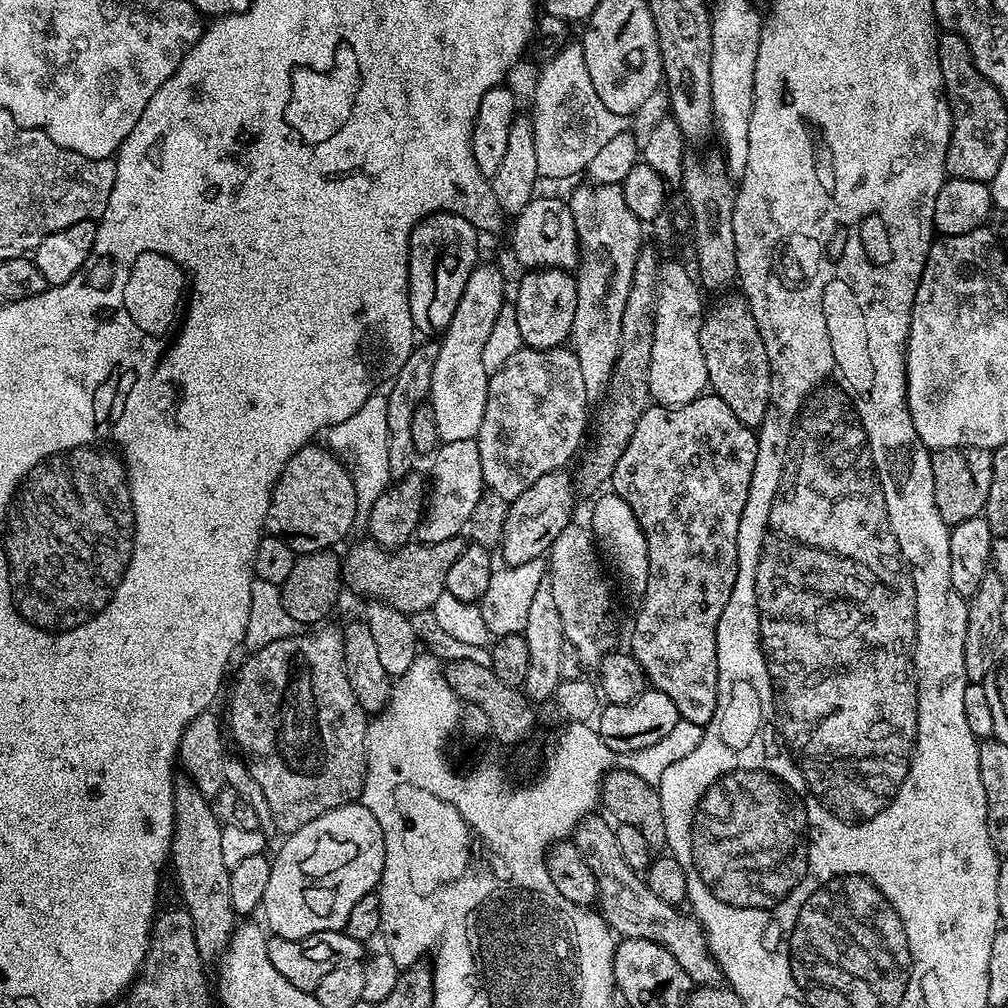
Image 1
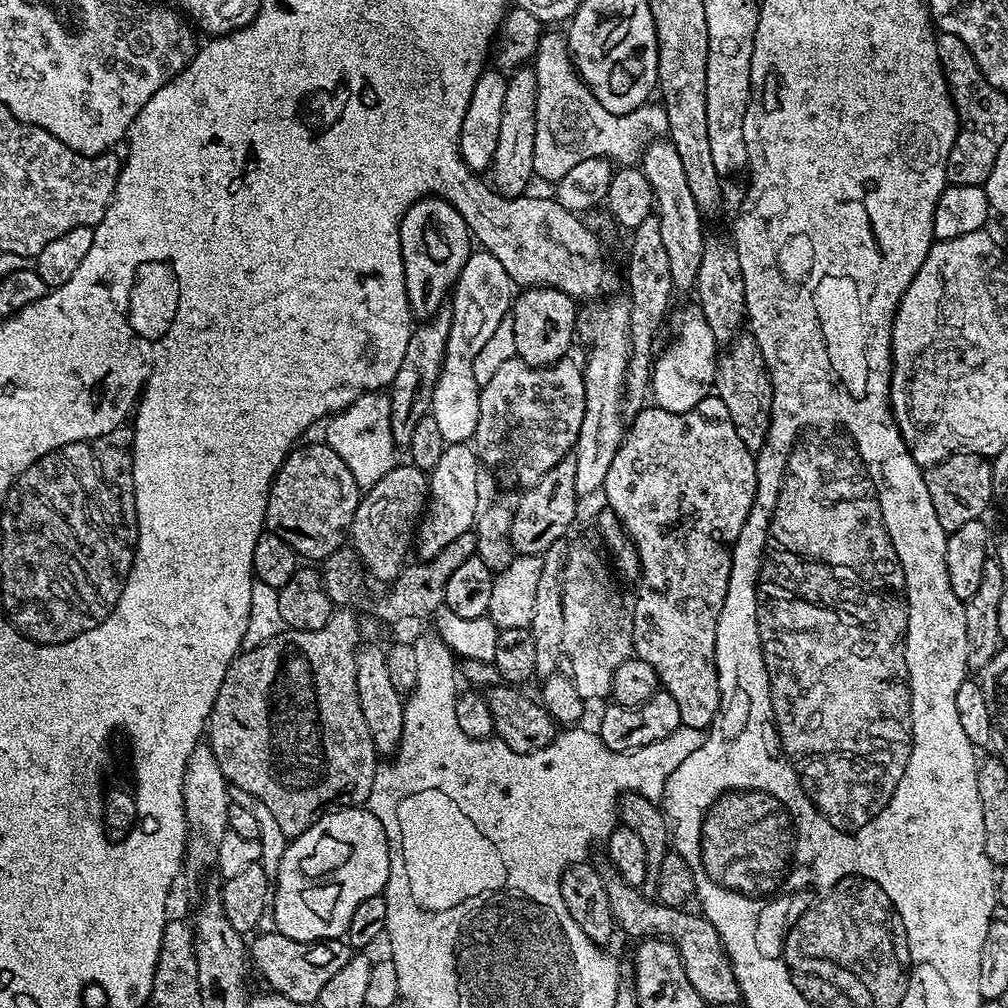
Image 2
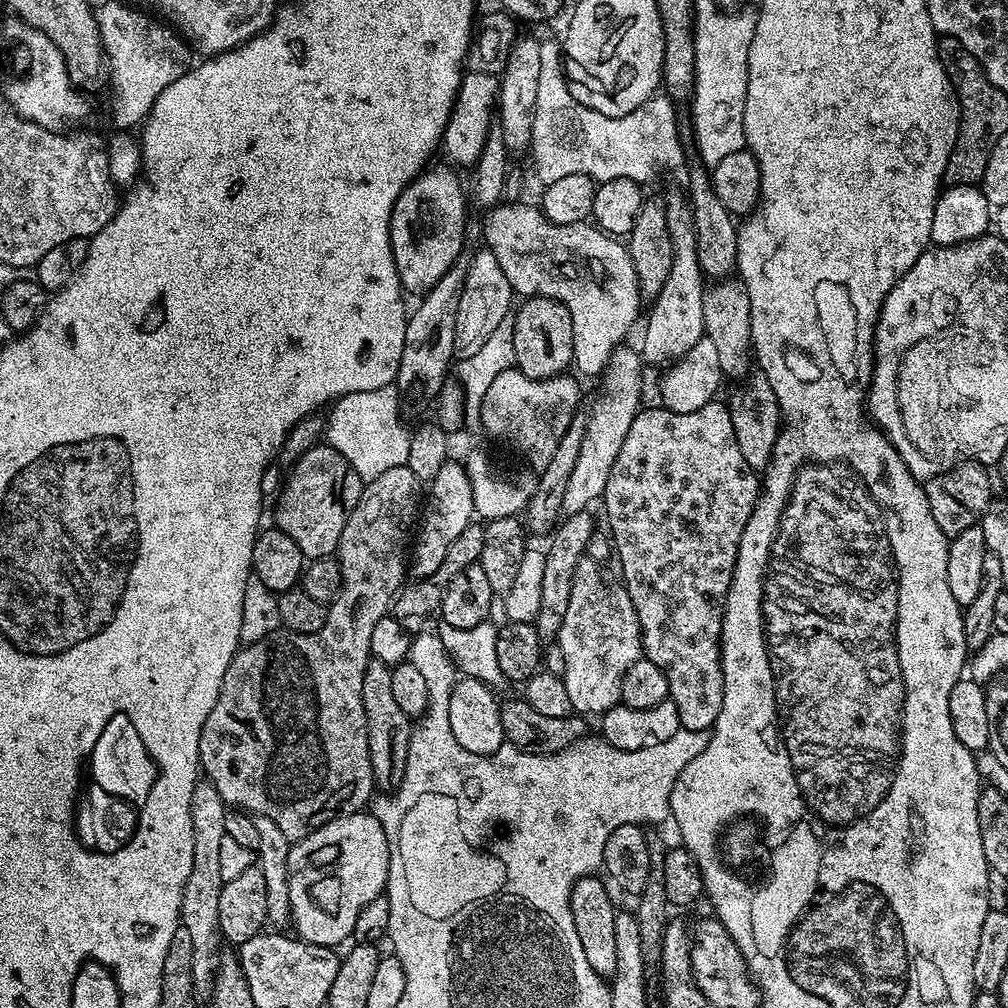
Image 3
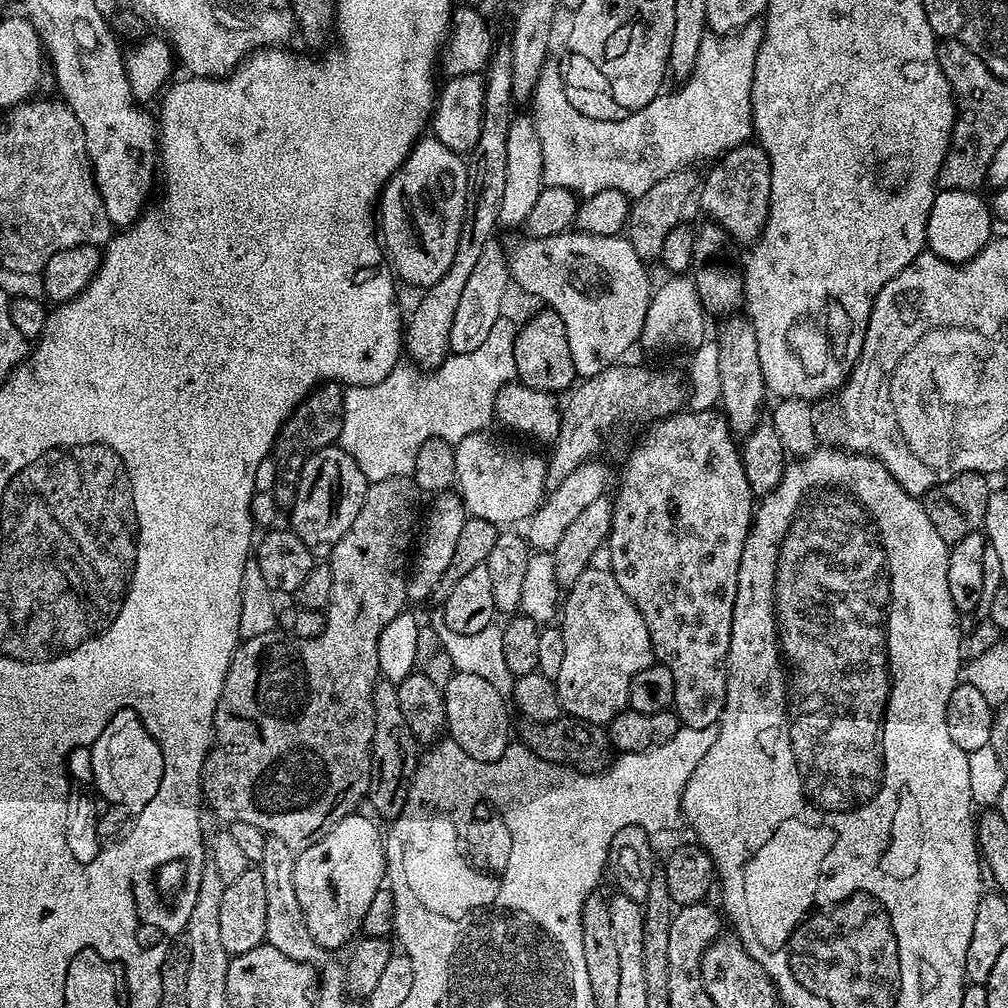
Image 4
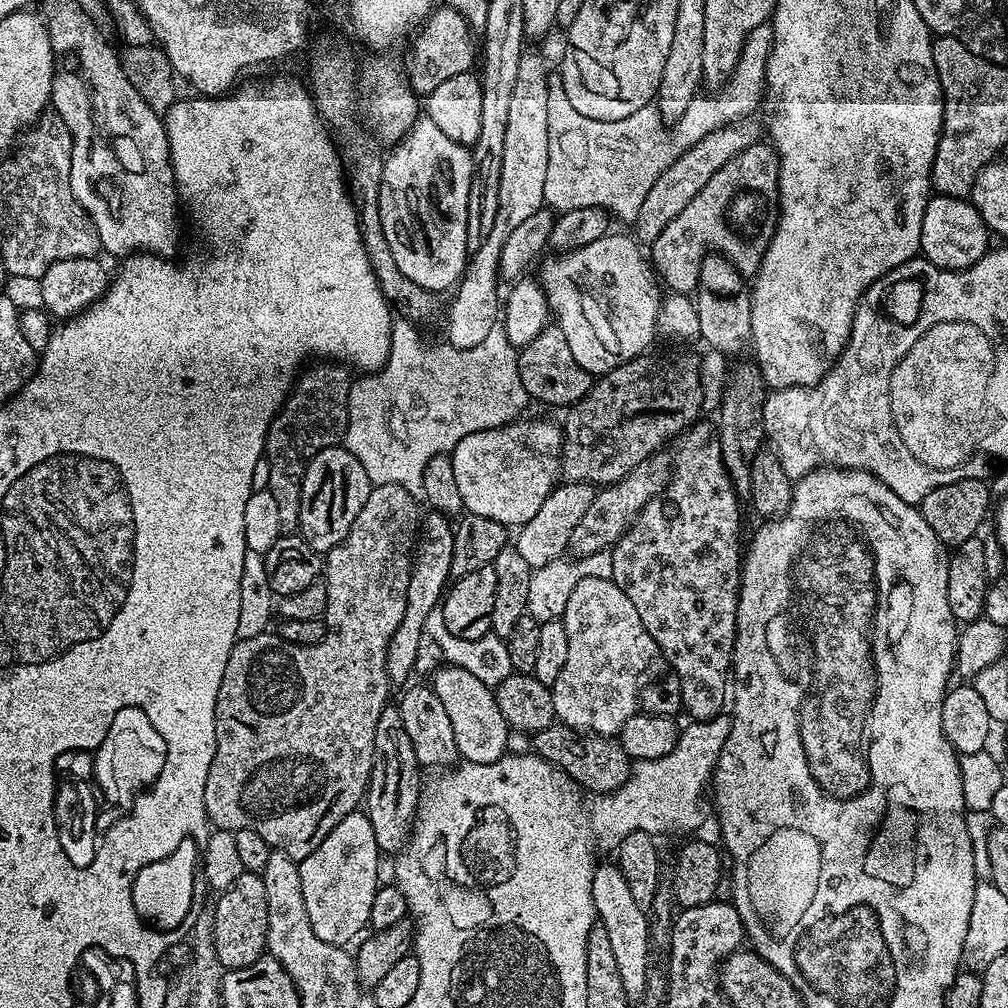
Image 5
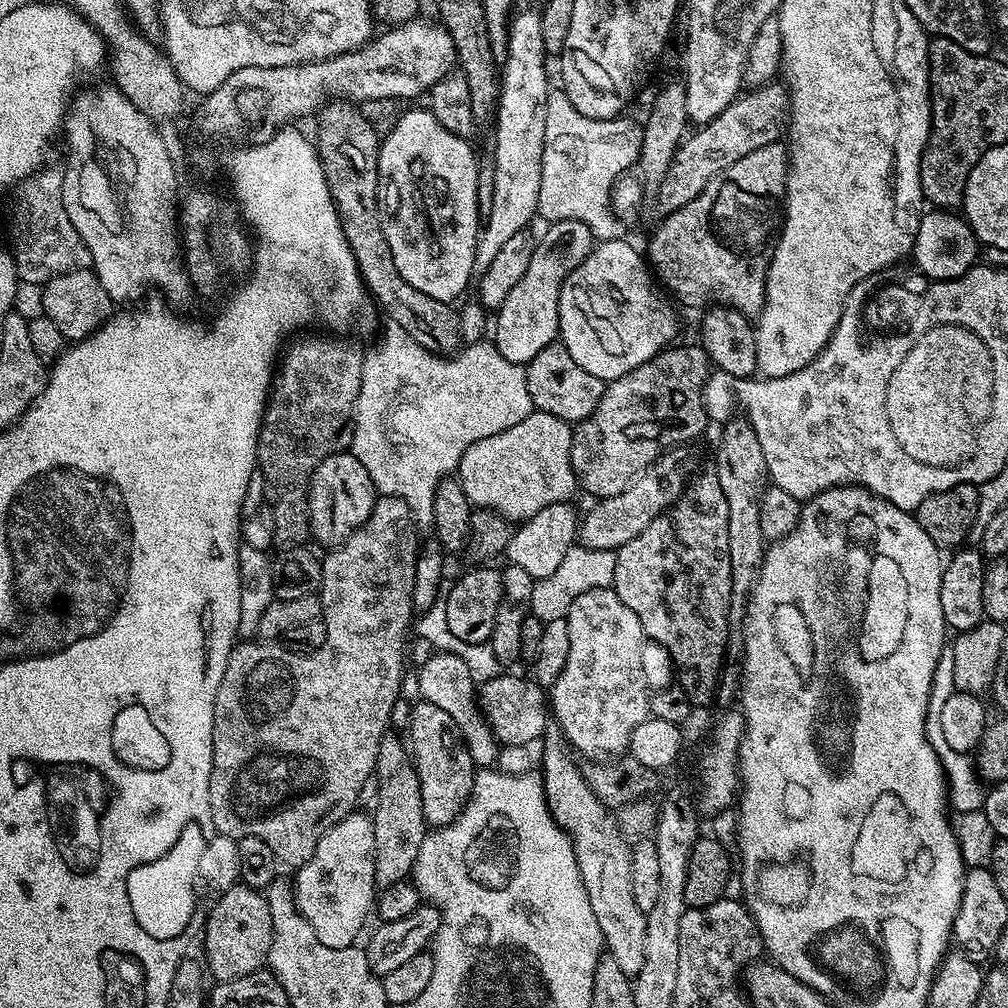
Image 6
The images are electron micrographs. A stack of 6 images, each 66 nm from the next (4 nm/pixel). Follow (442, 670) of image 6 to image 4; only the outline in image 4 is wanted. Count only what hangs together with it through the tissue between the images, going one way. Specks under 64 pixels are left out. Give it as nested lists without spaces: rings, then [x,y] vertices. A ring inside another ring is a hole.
[[[460,671],[452,674],[442,686],[442,691],[445,727],[449,739],[475,761],[497,761],[508,749],[512,740],[506,698],[500,695],[488,680]]]

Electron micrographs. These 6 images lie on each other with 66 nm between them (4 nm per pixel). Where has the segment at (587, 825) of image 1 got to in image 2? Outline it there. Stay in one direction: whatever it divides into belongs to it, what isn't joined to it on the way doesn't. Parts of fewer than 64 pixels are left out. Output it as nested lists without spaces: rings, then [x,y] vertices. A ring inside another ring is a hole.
[[[615,874],[605,879],[605,886],[615,927],[619,931],[621,928],[628,936],[636,936],[635,938],[670,941],[682,958],[682,966],[686,970],[686,978],[690,978],[690,986],[698,990],[705,1005],[732,1004],[740,1000],[738,978],[734,978],[732,963],[726,954],[722,938],[703,914],[688,912],[684,908],[667,908],[665,904],[653,902],[641,889],[630,886],[621,876]]]

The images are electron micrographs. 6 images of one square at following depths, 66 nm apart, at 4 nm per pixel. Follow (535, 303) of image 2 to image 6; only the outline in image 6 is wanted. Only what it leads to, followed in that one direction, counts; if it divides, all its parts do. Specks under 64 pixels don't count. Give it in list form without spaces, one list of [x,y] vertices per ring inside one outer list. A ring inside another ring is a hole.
[[[563,342],[546,346],[546,350],[534,354],[534,358],[525,367],[526,386],[530,386],[530,398],[537,412],[554,414],[569,422],[585,420],[598,406],[606,384],[594,374],[582,370],[566,350]]]

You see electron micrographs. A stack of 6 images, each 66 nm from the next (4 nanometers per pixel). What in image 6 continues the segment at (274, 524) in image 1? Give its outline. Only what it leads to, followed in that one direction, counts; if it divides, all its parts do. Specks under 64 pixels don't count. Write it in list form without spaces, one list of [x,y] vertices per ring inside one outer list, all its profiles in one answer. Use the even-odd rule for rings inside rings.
[[[351,451],[326,458],[312,471],[312,478],[308,481],[308,531],[311,539],[327,546],[343,544],[354,530],[368,521],[377,499],[378,493],[370,474],[366,474],[366,466],[362,466]]]

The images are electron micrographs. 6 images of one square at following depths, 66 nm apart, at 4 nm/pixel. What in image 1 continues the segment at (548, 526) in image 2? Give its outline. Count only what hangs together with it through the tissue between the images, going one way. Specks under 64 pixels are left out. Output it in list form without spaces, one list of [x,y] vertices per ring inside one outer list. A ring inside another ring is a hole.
[[[559,468],[550,474],[542,474],[542,478],[538,478],[538,482],[534,482],[534,486],[530,486],[523,494],[518,494],[518,498],[511,500],[506,514],[504,533],[498,545],[498,552],[504,555],[503,563],[505,565],[521,564],[541,559],[551,548],[554,538],[558,538],[558,534],[562,534],[562,530],[566,530],[566,526],[573,523],[572,496],[574,497],[573,473]]]

